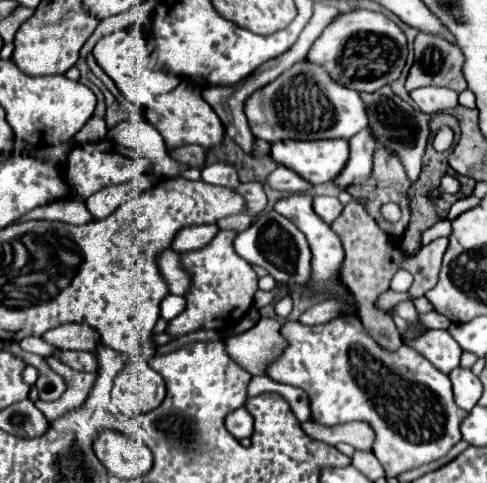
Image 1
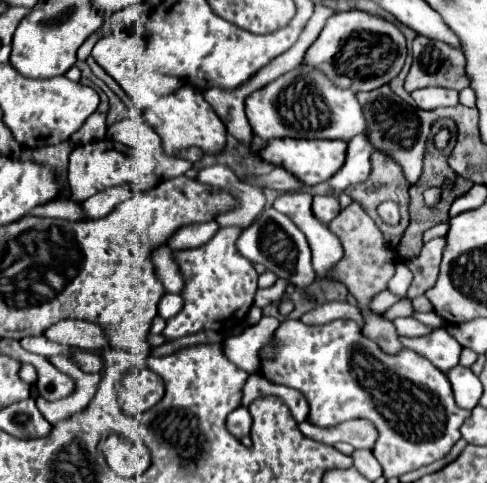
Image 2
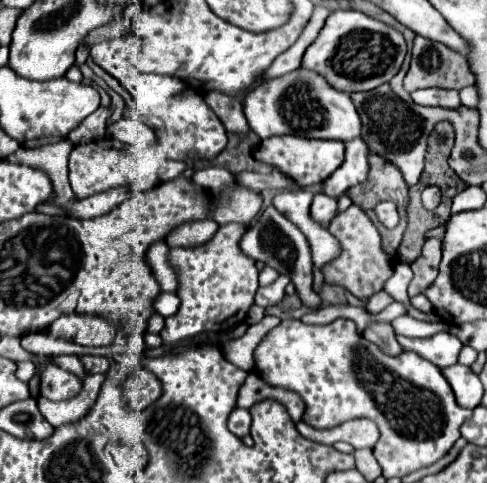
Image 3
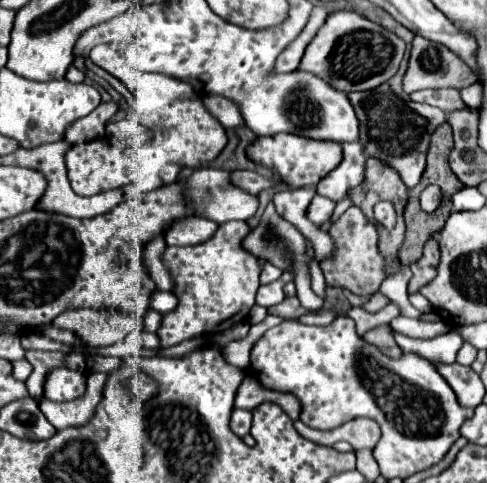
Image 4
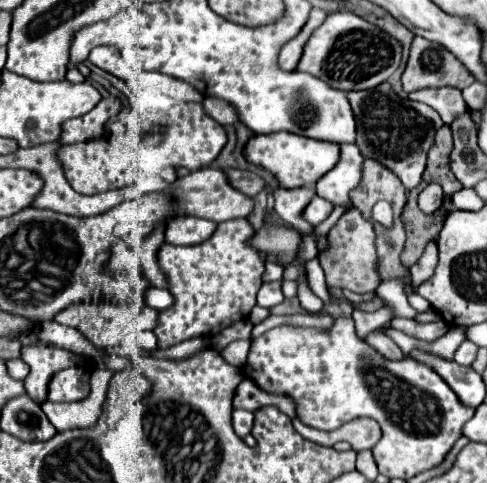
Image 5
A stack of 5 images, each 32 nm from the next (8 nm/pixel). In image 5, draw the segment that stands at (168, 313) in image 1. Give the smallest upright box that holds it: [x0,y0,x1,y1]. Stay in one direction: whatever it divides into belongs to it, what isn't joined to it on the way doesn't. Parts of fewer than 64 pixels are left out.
[146,288,174,312]

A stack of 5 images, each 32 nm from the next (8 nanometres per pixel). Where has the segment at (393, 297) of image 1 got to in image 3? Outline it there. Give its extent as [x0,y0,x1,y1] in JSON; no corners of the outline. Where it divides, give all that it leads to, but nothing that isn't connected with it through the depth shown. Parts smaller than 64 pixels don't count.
[366,292,392,314]

